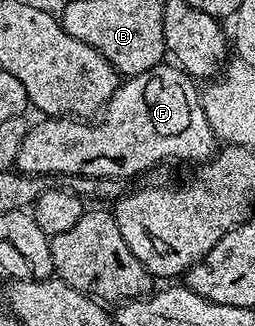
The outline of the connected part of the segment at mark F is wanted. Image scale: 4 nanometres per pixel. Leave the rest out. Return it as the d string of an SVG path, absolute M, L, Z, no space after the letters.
M170 61L157 63L144 73L123 78L97 121L83 121L78 117L46 117L41 121L43 123L38 123L35 127L33 124L27 130L24 145L20 145L16 167L23 175L87 175L129 181L133 175L138 175L165 159L183 159L186 163L201 165L214 158L220 143L202 108L199 84Z

